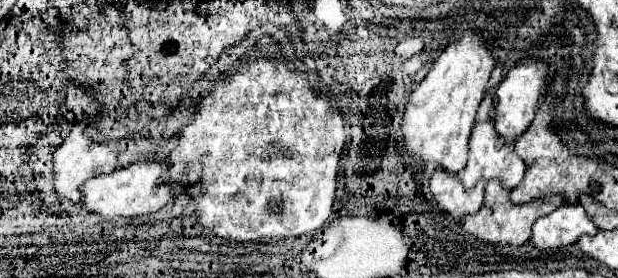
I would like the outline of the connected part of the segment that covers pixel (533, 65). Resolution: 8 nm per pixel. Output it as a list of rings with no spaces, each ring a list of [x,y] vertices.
[[[525,58],[513,66],[505,80],[497,88],[497,108],[495,108],[495,128],[505,140],[517,140],[531,124],[537,112],[537,102],[547,84],[547,62],[541,58]]]

